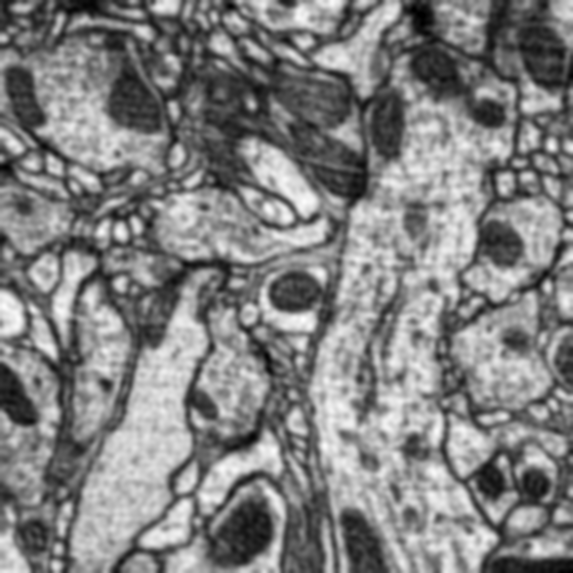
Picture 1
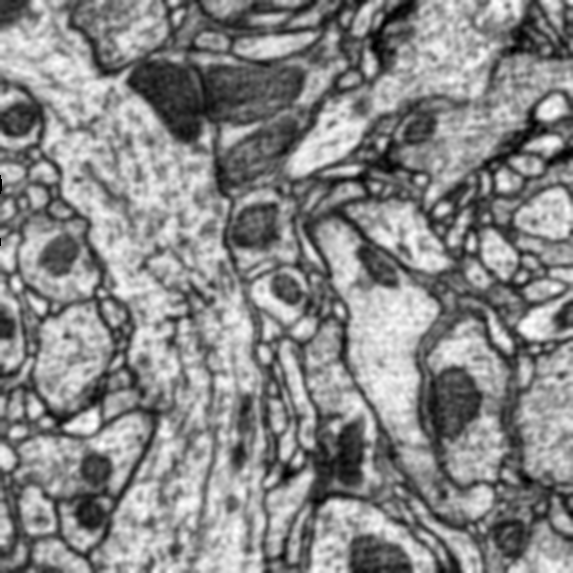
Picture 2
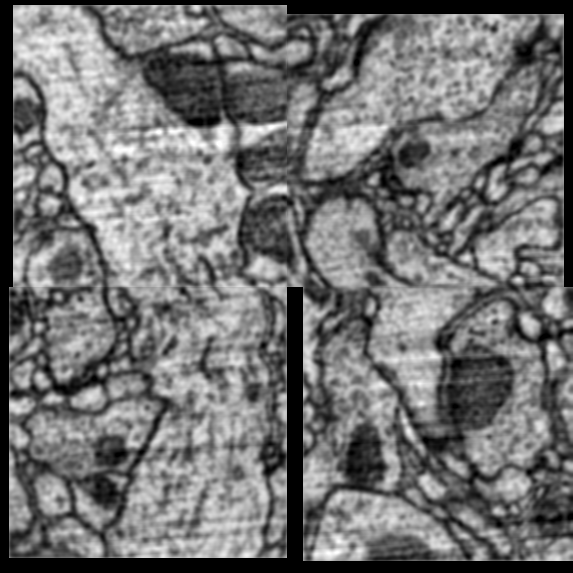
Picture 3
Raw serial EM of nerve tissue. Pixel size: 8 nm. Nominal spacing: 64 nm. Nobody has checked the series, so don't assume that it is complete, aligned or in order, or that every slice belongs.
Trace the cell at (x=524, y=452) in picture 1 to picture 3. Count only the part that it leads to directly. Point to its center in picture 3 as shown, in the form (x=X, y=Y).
(x=53, y=493)

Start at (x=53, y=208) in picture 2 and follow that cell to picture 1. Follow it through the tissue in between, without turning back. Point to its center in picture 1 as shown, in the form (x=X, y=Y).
(x=504, y=180)

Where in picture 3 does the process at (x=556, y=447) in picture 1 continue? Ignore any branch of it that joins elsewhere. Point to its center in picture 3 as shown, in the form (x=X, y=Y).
(x=77, y=445)

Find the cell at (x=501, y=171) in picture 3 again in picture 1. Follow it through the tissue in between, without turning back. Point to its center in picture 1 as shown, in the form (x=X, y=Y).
(x=53, y=187)

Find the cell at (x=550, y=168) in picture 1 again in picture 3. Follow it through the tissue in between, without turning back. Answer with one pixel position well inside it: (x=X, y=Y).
(x=49, y=205)

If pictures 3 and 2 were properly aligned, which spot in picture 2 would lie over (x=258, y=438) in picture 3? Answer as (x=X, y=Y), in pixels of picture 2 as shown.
(x=254, y=454)

